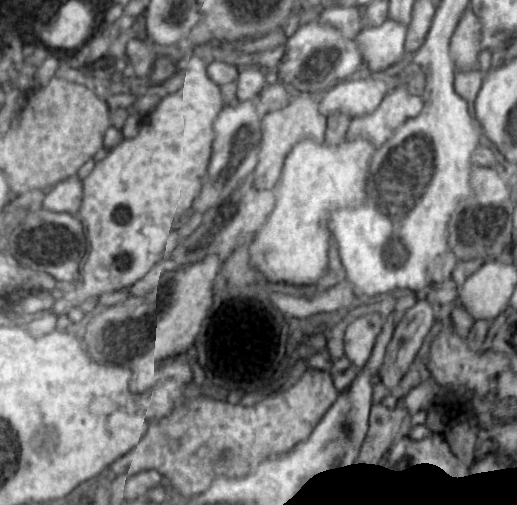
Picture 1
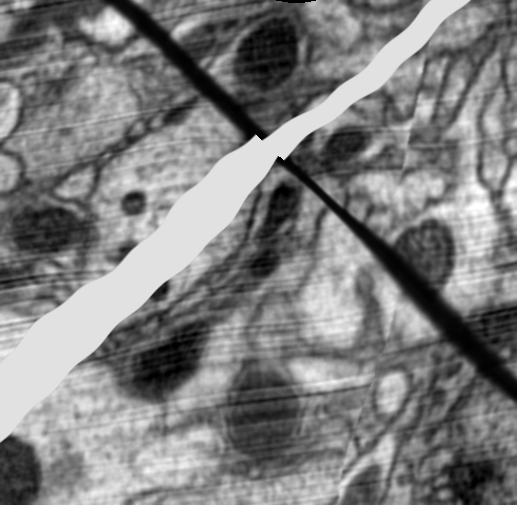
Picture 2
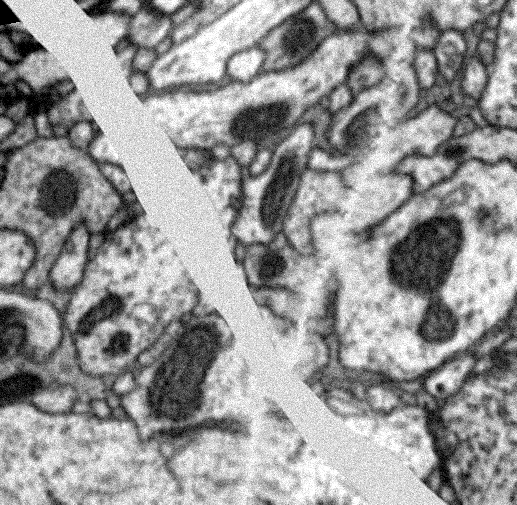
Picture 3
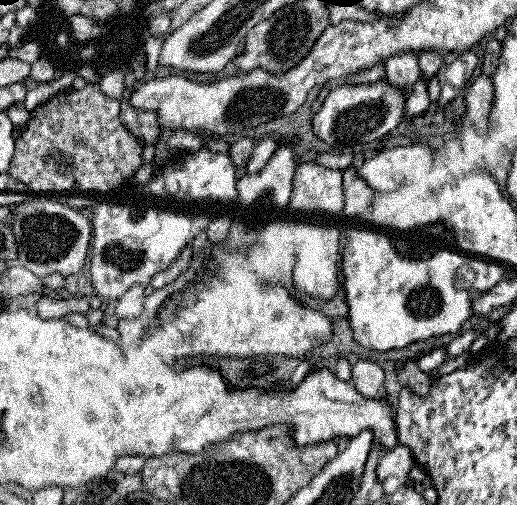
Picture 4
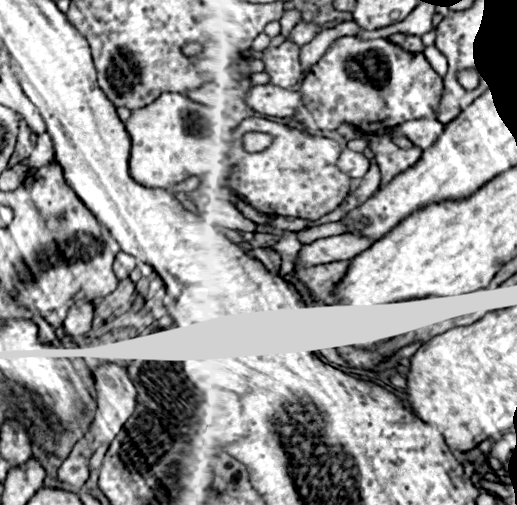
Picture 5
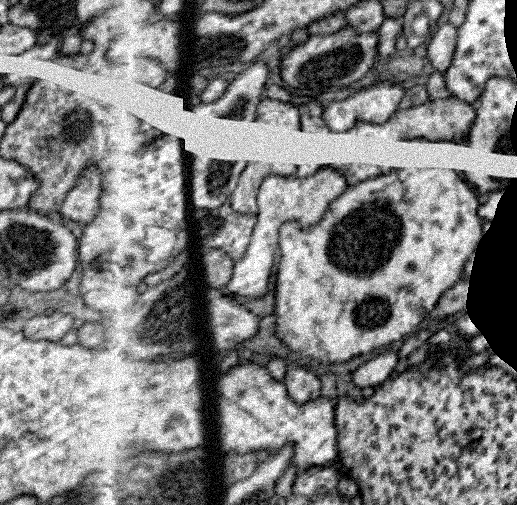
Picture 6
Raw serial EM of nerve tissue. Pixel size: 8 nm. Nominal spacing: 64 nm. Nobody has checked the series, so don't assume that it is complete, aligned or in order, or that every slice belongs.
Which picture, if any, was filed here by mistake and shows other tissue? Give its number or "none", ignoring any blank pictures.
5

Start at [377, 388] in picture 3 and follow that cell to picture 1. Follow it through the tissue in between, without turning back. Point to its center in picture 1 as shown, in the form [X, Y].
[360, 336]

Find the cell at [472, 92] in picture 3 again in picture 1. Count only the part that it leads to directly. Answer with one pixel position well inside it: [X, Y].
[466, 47]

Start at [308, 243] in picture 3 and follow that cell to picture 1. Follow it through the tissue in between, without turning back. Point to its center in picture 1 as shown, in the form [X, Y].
[282, 131]

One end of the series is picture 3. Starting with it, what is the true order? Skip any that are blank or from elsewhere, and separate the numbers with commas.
3, 6, 4, 2, 1

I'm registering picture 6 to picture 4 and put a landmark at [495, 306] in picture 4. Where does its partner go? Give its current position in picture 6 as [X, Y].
[438, 316]

